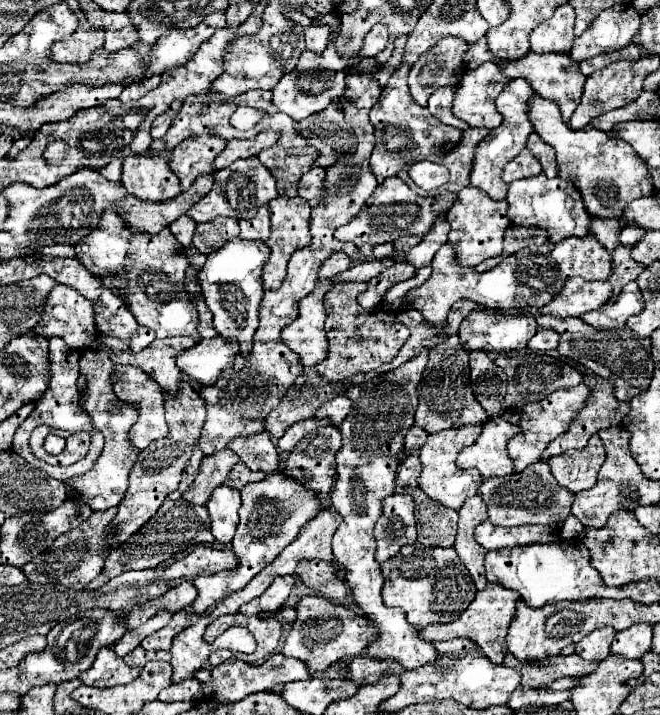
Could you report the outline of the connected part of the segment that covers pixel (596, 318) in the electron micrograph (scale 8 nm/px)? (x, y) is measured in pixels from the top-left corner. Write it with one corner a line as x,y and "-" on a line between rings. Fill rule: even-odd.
629,282
615,300
605,302
599,310
587,312
581,316
583,322
591,324
593,328
623,328
629,316
635,316
643,310
643,298
639,292
637,282

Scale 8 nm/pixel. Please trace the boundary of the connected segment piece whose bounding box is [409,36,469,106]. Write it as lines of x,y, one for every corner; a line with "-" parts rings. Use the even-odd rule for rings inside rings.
441,38
413,64
409,72
409,92
413,100
427,106
427,98
443,86
457,86
463,72
463,54
469,44
463,38

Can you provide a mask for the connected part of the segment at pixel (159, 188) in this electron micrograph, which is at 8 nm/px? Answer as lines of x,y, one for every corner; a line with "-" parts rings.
129,156
127,160
123,160
121,184
127,188
127,192
143,202
165,202
181,194
179,178
167,168
167,160
163,160
161,156

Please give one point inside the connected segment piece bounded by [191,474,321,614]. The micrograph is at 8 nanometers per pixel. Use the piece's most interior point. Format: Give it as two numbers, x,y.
274,509

